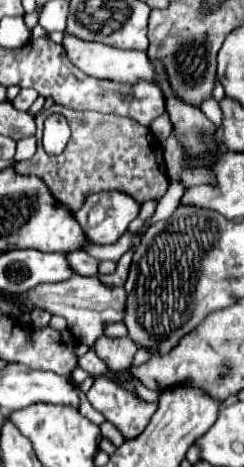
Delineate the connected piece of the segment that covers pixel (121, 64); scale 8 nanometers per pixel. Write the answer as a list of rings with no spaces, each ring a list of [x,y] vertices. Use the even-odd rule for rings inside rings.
[[[64,33],[62,45],[64,45],[64,49],[66,49],[68,59],[70,59],[78,69],[82,69],[84,73],[88,73],[88,75],[92,75],[92,77],[98,77],[98,79],[112,79],[112,81],[130,83],[130,85],[134,85],[134,81],[138,81],[138,79],[148,79],[148,81],[154,83],[152,63],[150,63],[150,59],[148,59],[148,55],[146,55],[144,51],[126,51],[126,49],[110,47],[110,45],[104,45],[104,43],[84,41],[84,39],[78,39],[78,37],[70,35],[70,33]]]

